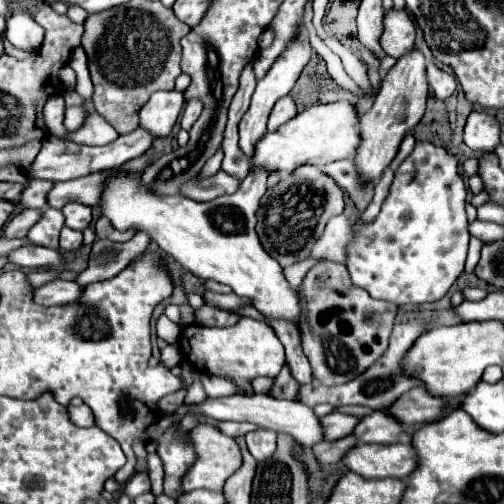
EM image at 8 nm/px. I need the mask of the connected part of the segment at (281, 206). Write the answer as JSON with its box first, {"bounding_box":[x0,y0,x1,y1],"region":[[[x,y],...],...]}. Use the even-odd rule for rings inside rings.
{"bounding_box":[257,165,343,267],"region":[[[303,165],[295,169],[295,177],[283,177],[275,187],[271,187],[257,211],[257,235],[263,249],[277,259],[281,267],[293,265],[307,259],[313,243],[321,237],[327,221],[343,213],[343,191],[339,185],[323,175],[313,165]]]}

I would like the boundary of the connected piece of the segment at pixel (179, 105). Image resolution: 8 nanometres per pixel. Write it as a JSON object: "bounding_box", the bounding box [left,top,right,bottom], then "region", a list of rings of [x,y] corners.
{"bounding_box":[141,91,185,139],"region":[[[157,91],[141,107],[141,123],[155,139],[169,137],[173,125],[185,109],[185,95],[181,91]]]}

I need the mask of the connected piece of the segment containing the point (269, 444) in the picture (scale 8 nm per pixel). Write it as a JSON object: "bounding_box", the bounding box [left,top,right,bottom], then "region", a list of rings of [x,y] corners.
{"bounding_box":[245,429,277,461],"region":[[[259,429],[259,431],[247,433],[245,435],[245,441],[247,441],[249,453],[257,461],[263,461],[263,459],[271,457],[273,451],[275,451],[275,437],[277,437],[277,433],[269,431],[269,429]]]}

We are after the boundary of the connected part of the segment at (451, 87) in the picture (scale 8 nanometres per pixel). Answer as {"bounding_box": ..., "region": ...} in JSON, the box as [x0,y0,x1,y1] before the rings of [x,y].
{"bounding_box":[427,63,455,99],"region":[[[435,63],[427,65],[427,81],[437,99],[447,99],[455,91],[455,79],[447,71],[439,69]]]}

